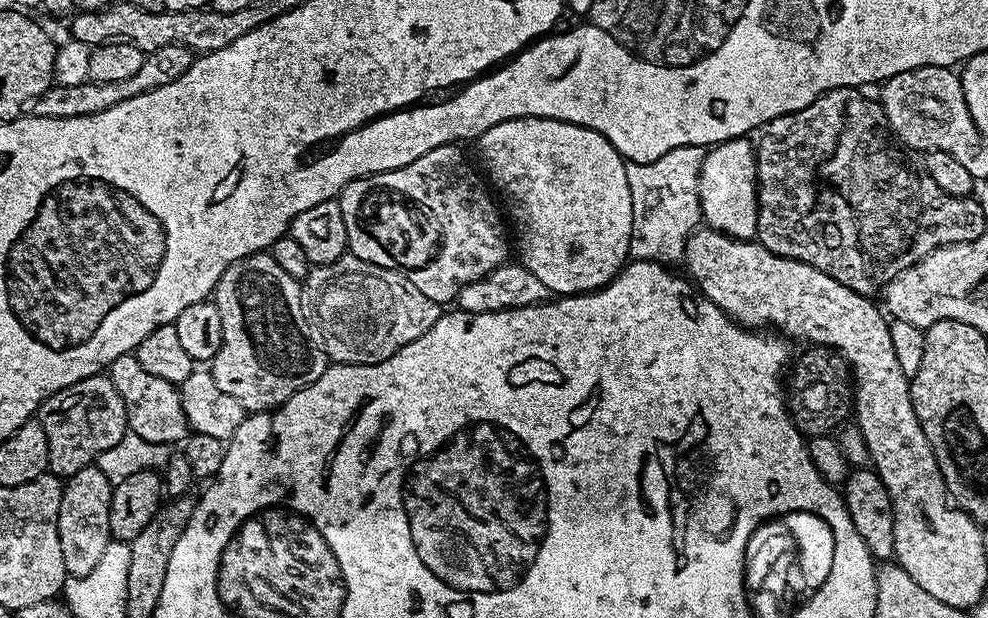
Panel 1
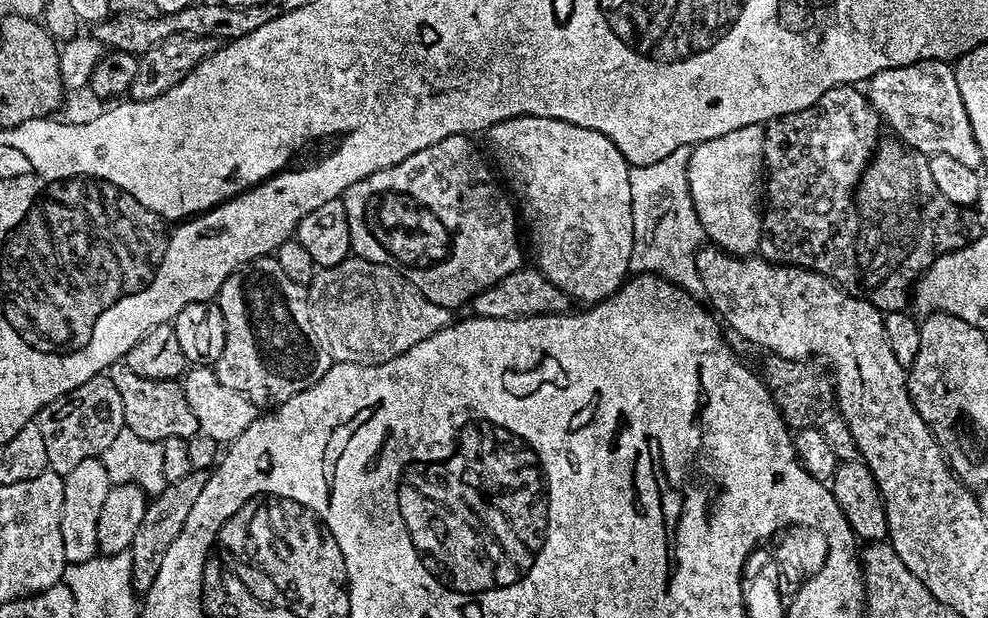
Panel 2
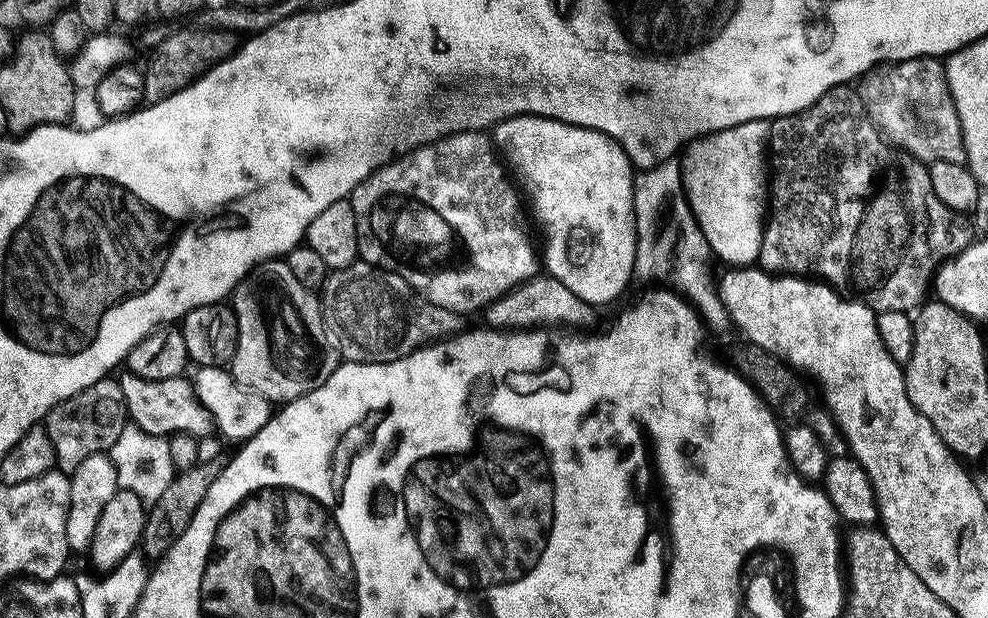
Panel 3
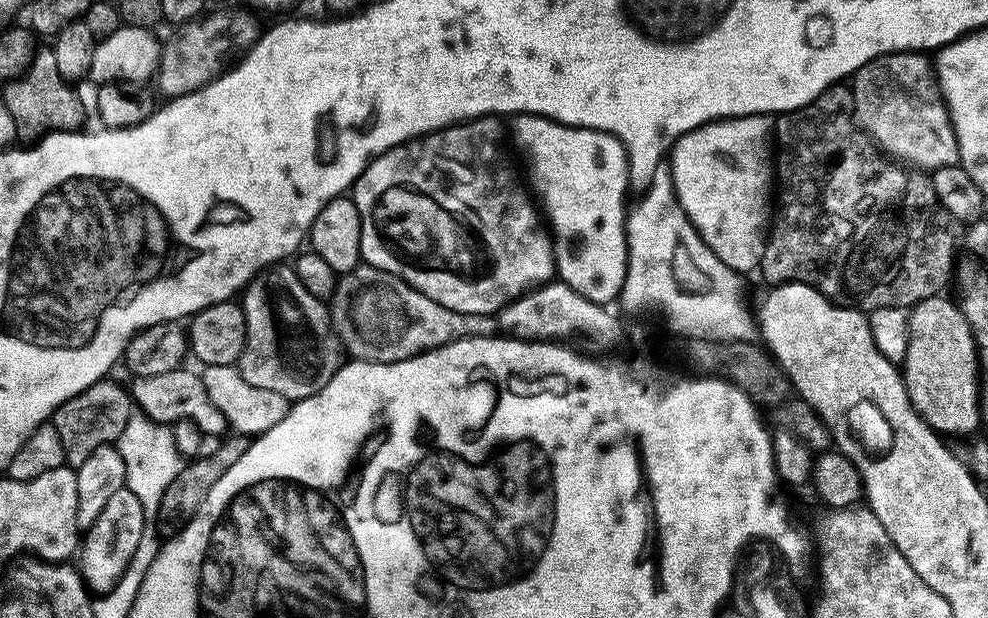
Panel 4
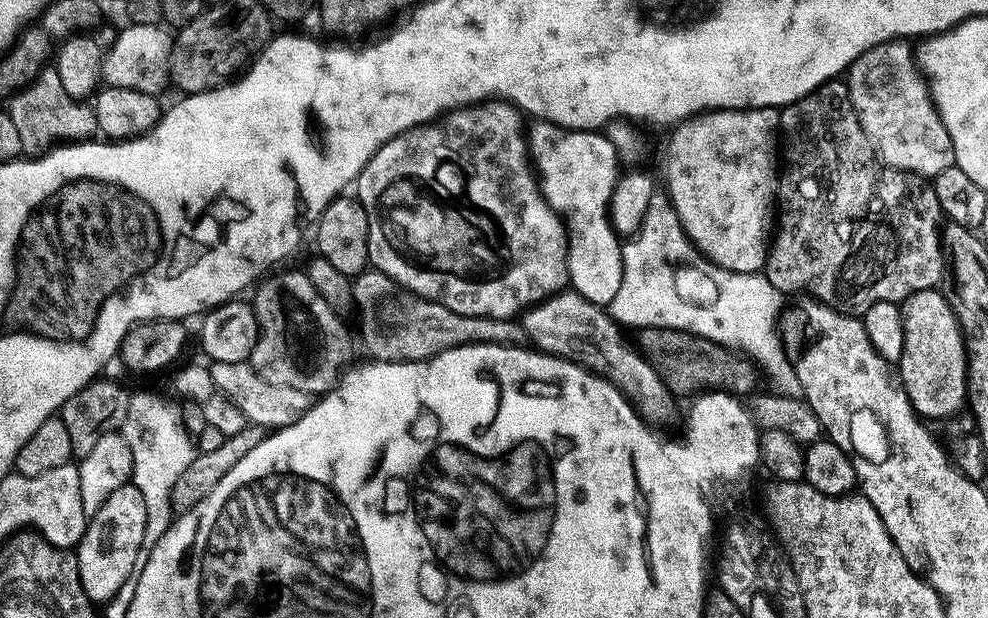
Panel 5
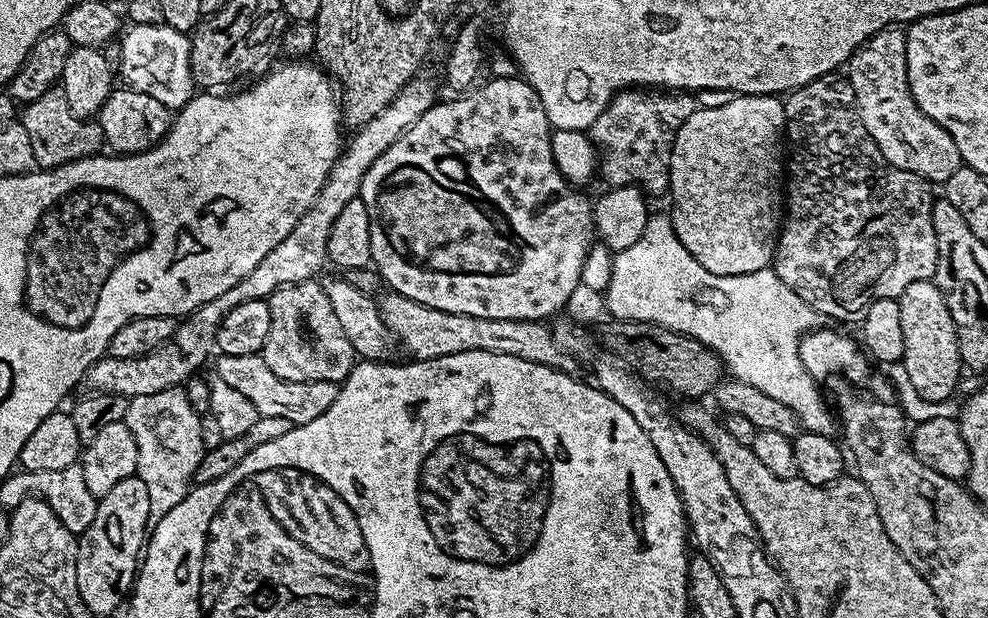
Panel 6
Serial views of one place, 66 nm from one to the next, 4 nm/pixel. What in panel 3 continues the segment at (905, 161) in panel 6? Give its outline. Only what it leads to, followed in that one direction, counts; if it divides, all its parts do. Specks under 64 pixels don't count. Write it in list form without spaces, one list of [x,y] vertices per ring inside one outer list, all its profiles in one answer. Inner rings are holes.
[[[922,56],[914,60],[894,60],[877,64],[875,68],[871,68],[858,80],[858,91],[860,94],[860,101],[864,107],[864,115],[872,121],[874,127],[878,129],[881,136],[889,145],[895,146],[899,151],[906,152],[910,156],[916,157],[921,162],[931,162],[933,160],[941,160],[942,162],[958,162],[959,164],[965,163],[966,153],[964,151],[964,131],[960,129],[960,119],[956,113],[956,107],[952,101],[952,95],[948,89],[948,78],[944,75],[944,64],[939,59]]]

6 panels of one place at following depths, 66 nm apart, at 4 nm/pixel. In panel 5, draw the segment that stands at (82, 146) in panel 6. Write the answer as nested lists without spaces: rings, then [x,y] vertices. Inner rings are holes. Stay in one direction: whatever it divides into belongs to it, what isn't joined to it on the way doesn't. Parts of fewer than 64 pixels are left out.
[[[46,66],[30,86],[15,93],[7,104],[8,117],[14,122],[18,136],[22,138],[24,152],[28,154],[50,153],[65,142],[88,142],[98,132],[95,111],[87,103],[66,94],[65,87],[52,66]]]

